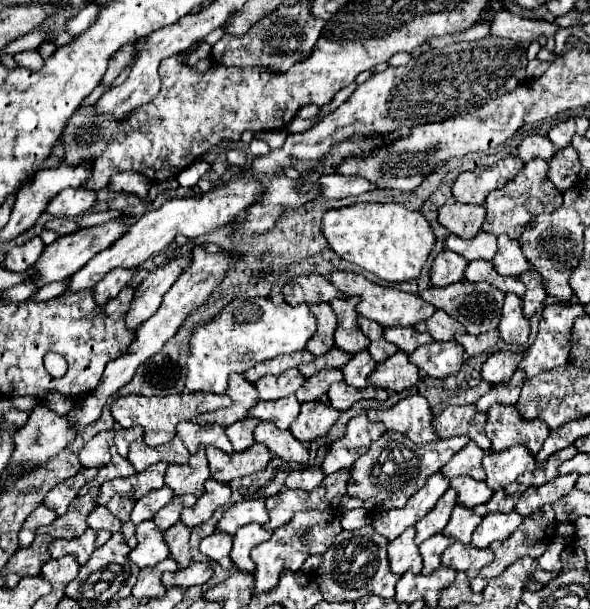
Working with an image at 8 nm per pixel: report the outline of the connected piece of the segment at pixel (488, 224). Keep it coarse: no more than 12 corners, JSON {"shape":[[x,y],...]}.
{"shape":[[534,159],[484,203],[486,233],[518,239],[562,193]]}

